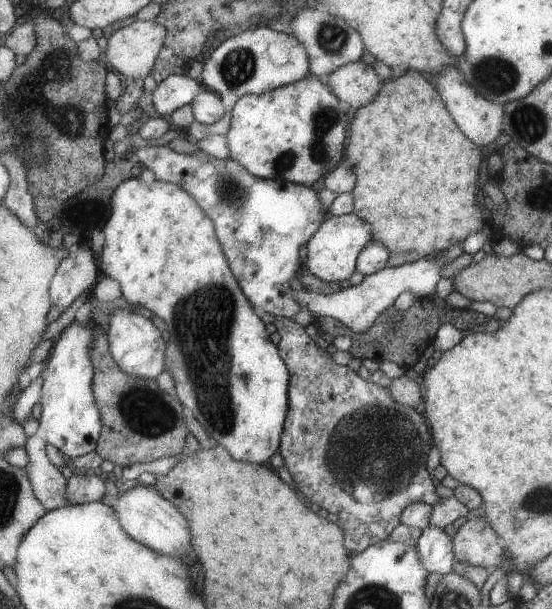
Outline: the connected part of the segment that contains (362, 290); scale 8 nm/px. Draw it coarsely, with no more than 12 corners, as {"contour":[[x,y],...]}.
{"contour":[[464,252],[384,268],[330,295],[293,298],[316,317],[365,333],[399,295],[436,292],[441,269]]}

